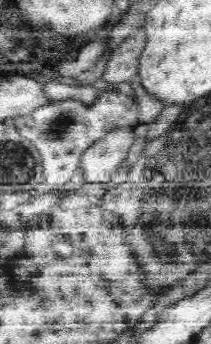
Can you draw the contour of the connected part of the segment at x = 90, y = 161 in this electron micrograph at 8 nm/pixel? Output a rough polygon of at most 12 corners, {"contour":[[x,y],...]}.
{"contour":[[138,120],[114,125],[85,151],[85,182],[110,182],[135,140]]}

